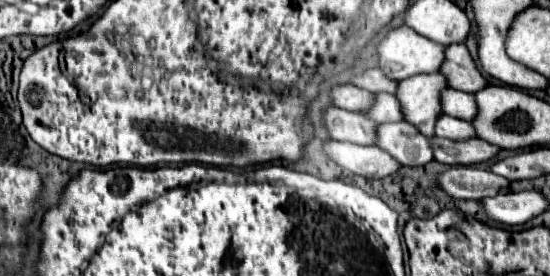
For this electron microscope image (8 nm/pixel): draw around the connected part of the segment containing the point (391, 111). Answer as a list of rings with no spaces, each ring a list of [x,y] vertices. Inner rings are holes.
[[[374,93],[374,103],[362,111],[368,115],[368,119],[374,119],[376,123],[390,123],[390,121],[402,121],[402,111],[394,95],[390,93]]]

